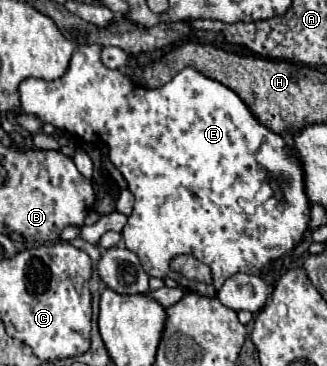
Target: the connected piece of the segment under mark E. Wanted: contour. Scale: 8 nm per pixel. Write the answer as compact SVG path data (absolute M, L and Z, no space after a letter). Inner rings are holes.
M82 44L76 48L76 52L72 54L72 60L70 60L70 66L66 70L66 74L58 80L52 80L52 82L46 82L46 80L38 80L38 78L26 78L20 82L18 86L18 92L20 92L20 112L22 114L28 114L28 116L36 116L42 124L54 124L56 128L60 130L68 130L68 132L74 132L78 136L84 136L86 134L86 140L92 142L94 136L98 136L100 140L104 140L108 144L110 161L122 172L122 176L126 178L128 182L128 188L130 192L134 194L136 202L134 202L134 210L122 230L122 238L124 238L124 246L128 250L132 250L144 270L150 274L150 276L156 276L156 278L174 278L182 288L190 290L190 292L198 292L202 296L216 296L216 292L220 290L222 282L238 272L246 272L246 274L260 274L260 268L266 266L270 260L276 260L280 258L282 254L290 252L294 246L300 244L302 240L302 234L306 232L308 228L308 222L310 222L310 202L306 198L306 192L304 192L304 174L302 174L302 166L296 158L296 154L290 150L288 146L288 138L280 136L280 134L274 134L272 130L268 130L266 126L262 126L252 114L250 110L244 106L244 102L238 98L238 94L234 94L230 88L222 86L220 82L216 80L210 80L206 76L202 76L200 72L196 72L194 68L184 68L182 72L178 72L168 84L160 88L140 88L134 84L130 84L130 80L120 74L118 70L110 70L102 64L100 60L100 52L102 52L102 46L94 46L94 44ZM182 254L192 254L194 258L198 258L200 262L204 262L210 270L212 270L212 284L202 284L202 282L192 282L188 278L184 278L182 274L174 272L172 270L172 260L176 256L182 256Z

